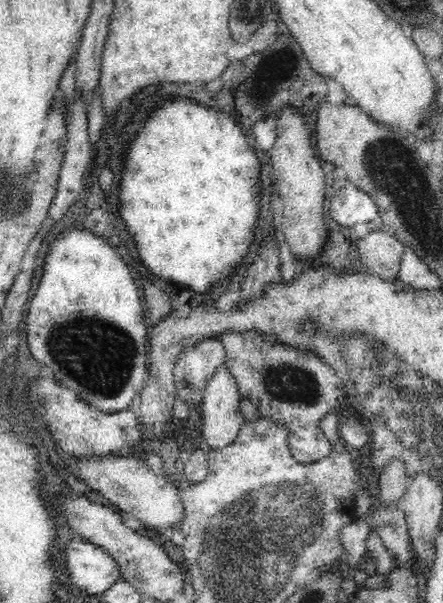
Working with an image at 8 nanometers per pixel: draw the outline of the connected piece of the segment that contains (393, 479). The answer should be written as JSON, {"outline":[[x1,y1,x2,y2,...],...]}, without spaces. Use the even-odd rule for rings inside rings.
{"outline":[[391,458,387,466,383,466,379,476,379,505,397,504,399,507,402,493,407,484,405,463,400,458]]}

